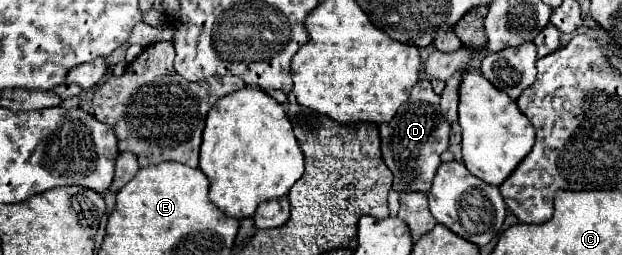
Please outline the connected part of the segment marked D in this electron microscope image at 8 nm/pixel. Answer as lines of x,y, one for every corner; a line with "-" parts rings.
420,79
410,93
410,99
400,105
396,117
390,123
380,125
382,139
382,157
388,169
394,173
394,189
404,191
424,191
428,193
432,179
436,175
440,155
448,149
450,125
440,113
440,95
432,91
432,85
426,79

